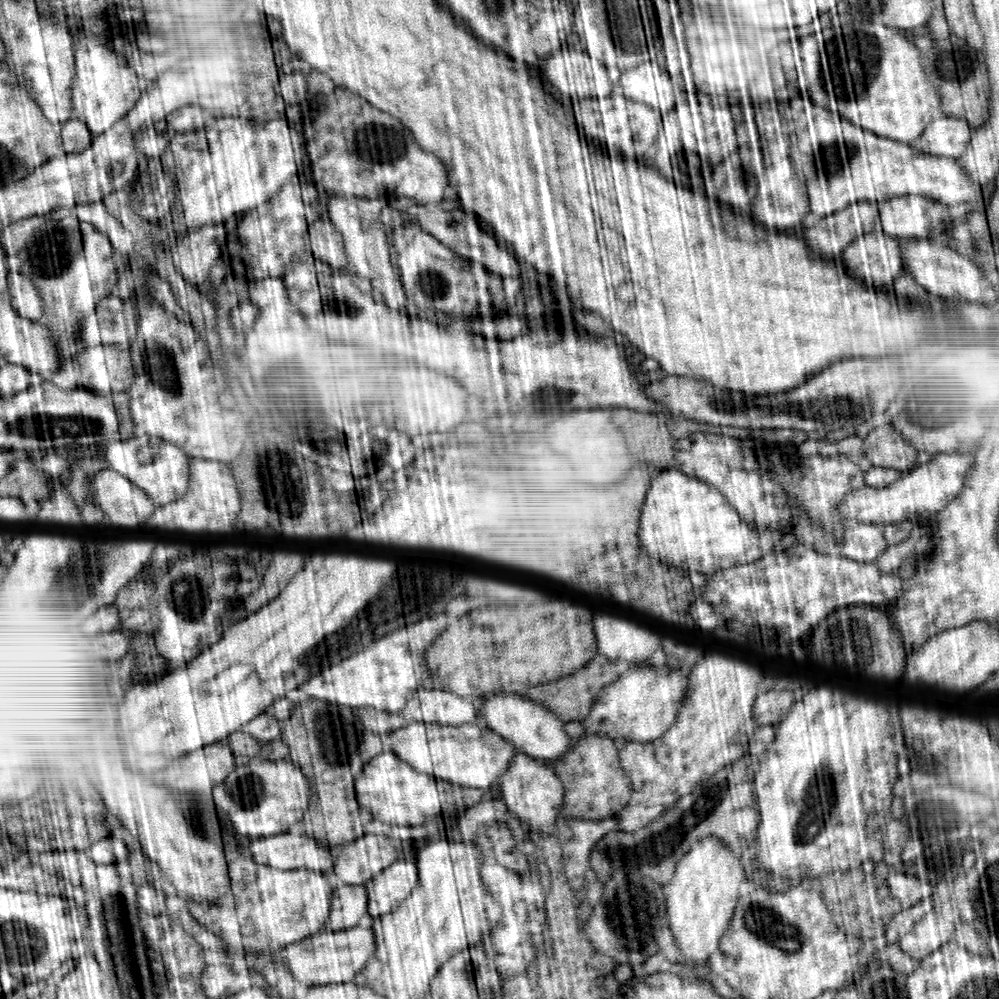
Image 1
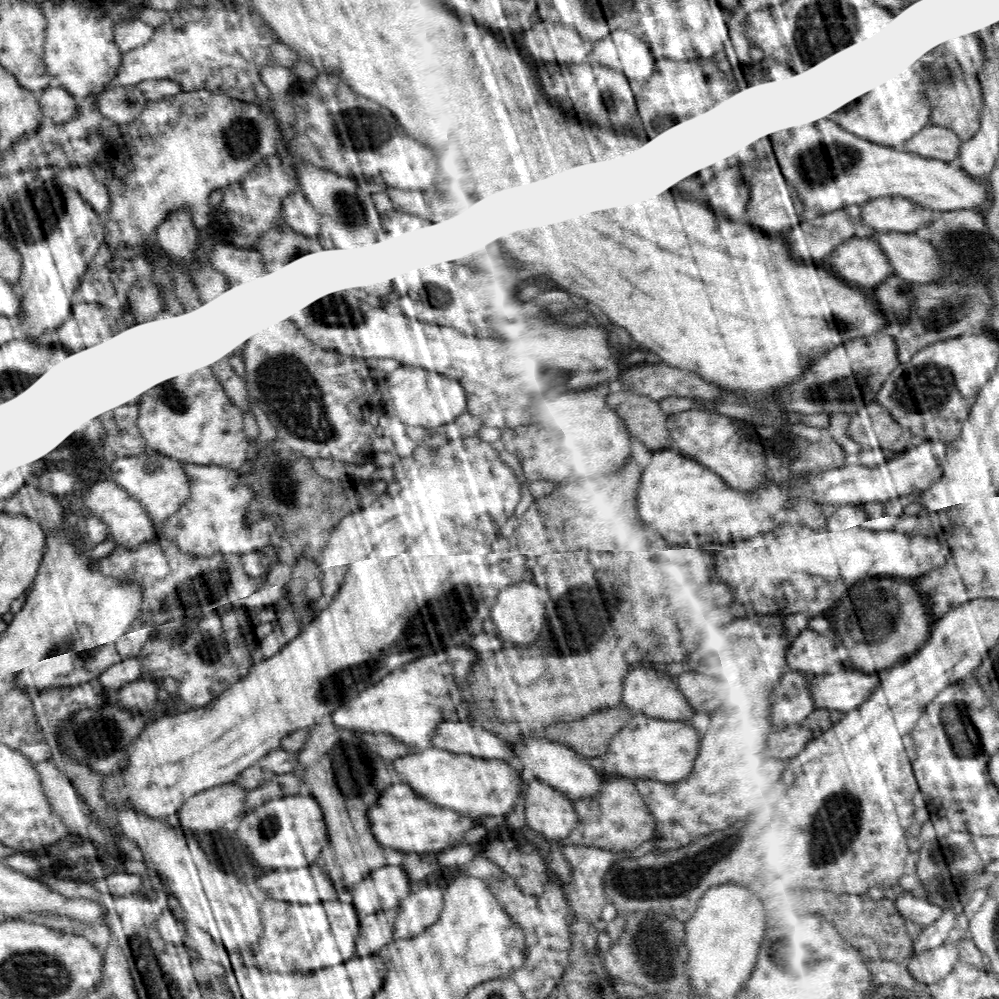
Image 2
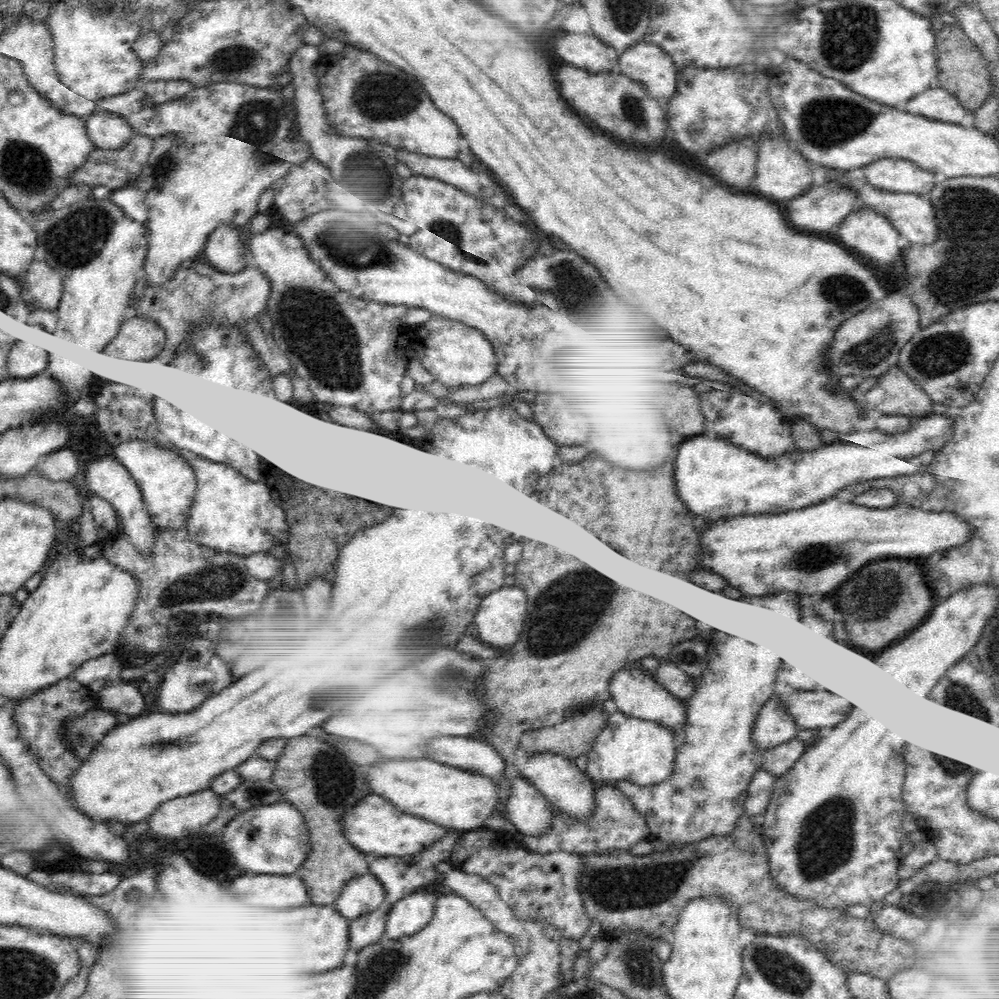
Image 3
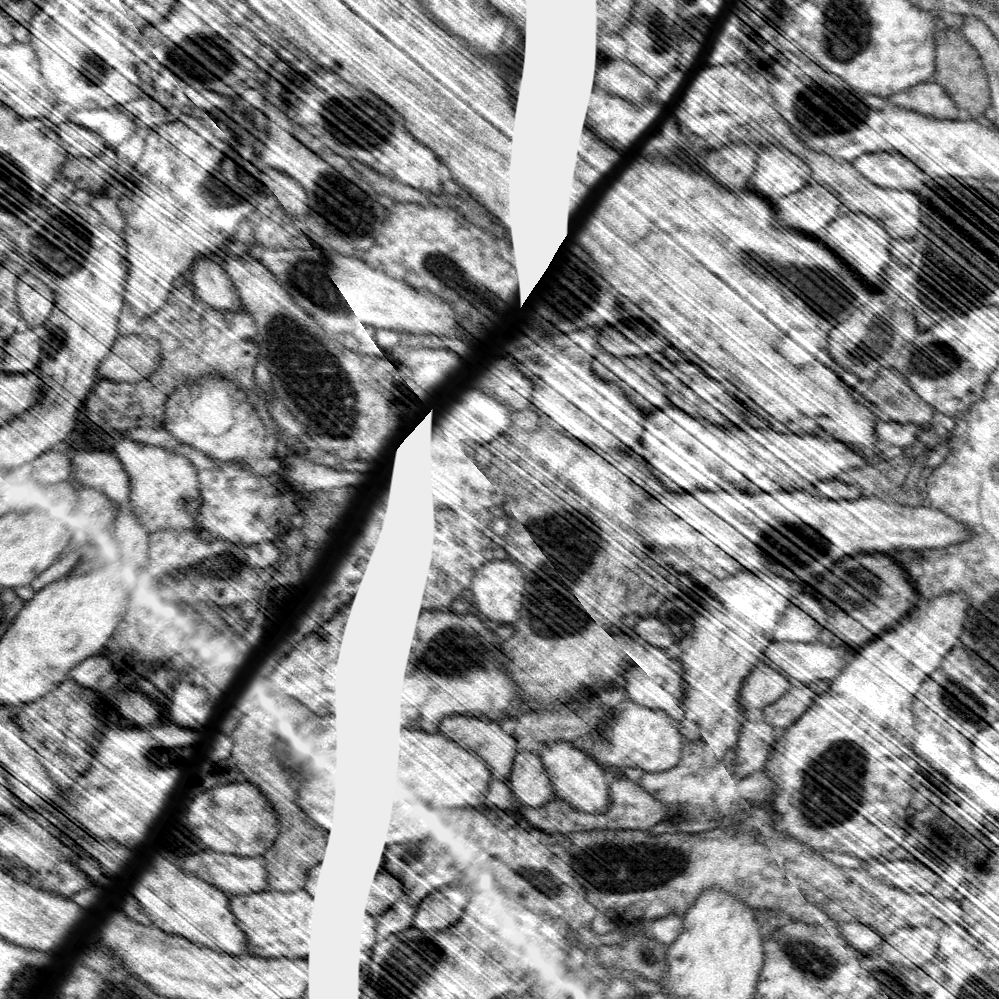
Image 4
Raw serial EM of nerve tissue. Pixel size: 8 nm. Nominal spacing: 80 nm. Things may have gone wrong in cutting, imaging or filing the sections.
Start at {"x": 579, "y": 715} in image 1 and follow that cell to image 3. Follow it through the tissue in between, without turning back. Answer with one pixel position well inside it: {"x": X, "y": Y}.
{"x": 573, "y": 737}

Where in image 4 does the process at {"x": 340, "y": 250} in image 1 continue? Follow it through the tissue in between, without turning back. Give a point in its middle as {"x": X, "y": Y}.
{"x": 281, "y": 189}

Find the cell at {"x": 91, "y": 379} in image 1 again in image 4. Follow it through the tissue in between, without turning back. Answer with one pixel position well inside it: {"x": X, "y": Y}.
{"x": 133, "y": 359}

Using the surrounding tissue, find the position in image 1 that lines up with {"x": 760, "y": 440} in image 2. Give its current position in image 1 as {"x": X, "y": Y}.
{"x": 770, "y": 459}

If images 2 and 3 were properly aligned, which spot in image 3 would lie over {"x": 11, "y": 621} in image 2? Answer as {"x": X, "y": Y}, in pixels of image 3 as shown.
{"x": 18, "y": 606}

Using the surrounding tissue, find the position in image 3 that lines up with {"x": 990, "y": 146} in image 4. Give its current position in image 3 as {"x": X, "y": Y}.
{"x": 992, "y": 147}

